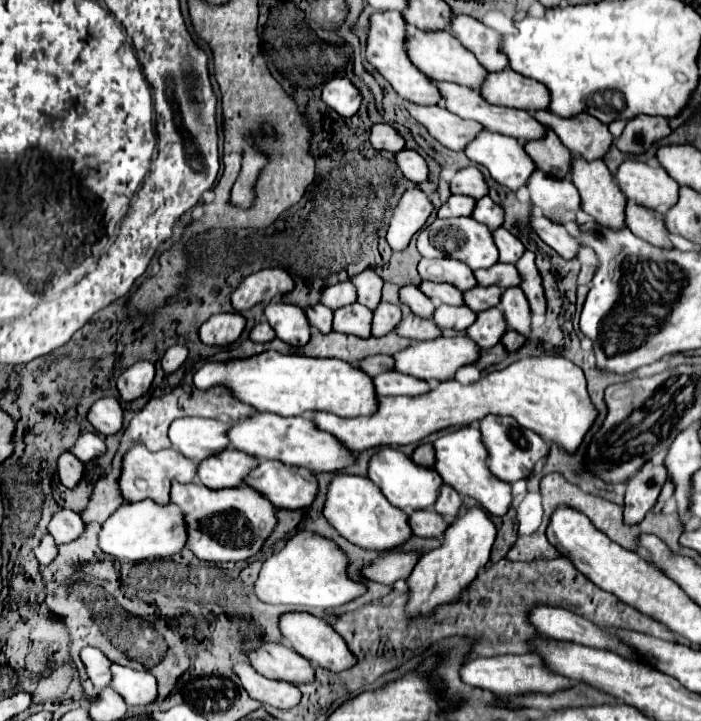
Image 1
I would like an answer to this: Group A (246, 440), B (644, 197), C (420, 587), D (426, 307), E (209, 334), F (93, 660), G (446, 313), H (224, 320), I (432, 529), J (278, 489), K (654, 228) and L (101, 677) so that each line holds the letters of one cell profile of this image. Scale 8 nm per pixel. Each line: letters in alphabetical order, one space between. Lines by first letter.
A
B
C
D
E H
F L
G
I
J
K

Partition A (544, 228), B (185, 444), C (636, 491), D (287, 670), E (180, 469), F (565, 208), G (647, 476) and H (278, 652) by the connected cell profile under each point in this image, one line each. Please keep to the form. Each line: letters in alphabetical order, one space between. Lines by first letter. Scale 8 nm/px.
A
B
C G
D H
E
F

